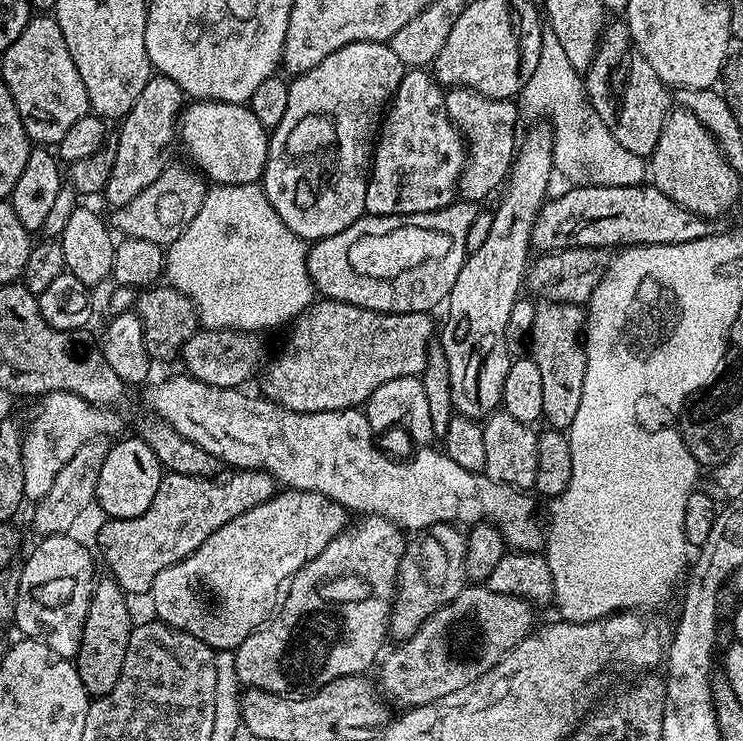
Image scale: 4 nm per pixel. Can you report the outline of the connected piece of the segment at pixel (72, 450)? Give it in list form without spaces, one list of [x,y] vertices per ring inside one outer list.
[[[49,392],[39,401],[40,409],[32,420],[32,425],[23,433],[22,446],[22,486],[25,501],[35,502],[46,498],[58,470],[90,442],[90,438],[115,437],[120,428],[120,416],[112,408],[99,408],[96,404],[78,398],[78,394],[69,392]]]

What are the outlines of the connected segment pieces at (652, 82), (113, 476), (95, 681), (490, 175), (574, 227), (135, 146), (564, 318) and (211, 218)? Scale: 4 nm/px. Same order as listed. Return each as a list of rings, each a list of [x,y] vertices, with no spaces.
[[[623,19],[605,23],[592,64],[584,76],[584,86],[598,118],[606,122],[606,130],[618,138],[620,145],[626,146],[630,154],[651,157],[670,111],[670,88],[654,74],[654,66],[642,58]]]
[[[139,438],[132,440],[117,439],[112,445],[110,454],[106,454],[106,462],[98,474],[98,490],[95,503],[105,513],[105,517],[113,520],[138,518],[138,514],[146,514],[150,510],[150,502],[154,502],[154,494],[158,494],[162,465],[160,459]]]
[[[111,578],[97,579],[92,589],[92,601],[88,607],[88,617],[82,630],[80,649],[74,657],[82,686],[86,686],[89,697],[105,696],[114,690],[114,682],[122,674],[122,662],[126,662],[126,646],[134,627],[134,619],[128,613],[129,597]]]
[[[459,86],[449,87],[445,91],[444,101],[449,118],[460,129],[460,135],[466,141],[466,159],[460,175],[459,195],[468,202],[481,202],[507,181],[508,173],[512,170],[518,147],[517,105],[512,100],[495,100],[478,94],[472,88]]]
[[[651,182],[634,186],[593,184],[545,200],[534,222],[532,248],[543,254],[561,252],[563,248],[616,250],[637,244],[698,242],[698,238],[716,235],[717,225],[712,224],[715,223],[709,217],[678,206],[678,202],[662,194]]]
[[[154,74],[146,82],[138,102],[119,121],[120,133],[114,147],[114,170],[110,170],[110,180],[106,182],[102,196],[112,203],[113,209],[126,206],[130,198],[138,198],[154,178],[158,178],[169,167],[168,147],[178,140],[178,125],[186,107],[184,91],[170,78]]]
[[[553,300],[537,303],[530,333],[530,355],[538,362],[538,371],[542,374],[542,420],[549,428],[567,430],[574,422],[574,414],[578,414],[582,382],[586,382],[585,331],[586,312],[581,305],[559,304]]]
[[[217,184],[204,194],[202,210],[194,222],[166,248],[166,280],[190,302],[194,302],[199,323],[205,328],[232,328],[235,332],[263,333],[263,328],[287,325],[312,307],[318,293],[308,273],[309,245],[293,234],[278,218],[263,187],[255,184]]]

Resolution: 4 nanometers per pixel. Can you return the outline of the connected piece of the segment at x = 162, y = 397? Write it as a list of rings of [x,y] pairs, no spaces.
[[[179,374],[180,376],[172,376],[169,380],[164,380],[156,388],[156,393],[152,396],[151,411],[155,415],[160,416],[166,422],[170,422],[170,426],[174,426],[174,430],[178,430],[178,434],[182,434],[182,438],[190,438],[190,442],[194,442],[198,446],[202,446],[202,450],[206,450],[206,454],[214,454],[214,458],[220,461],[221,465],[227,466],[232,470],[243,470],[246,468],[254,468],[262,472],[268,472],[277,485],[283,486],[288,490],[298,492],[317,492],[326,498],[330,498],[334,502],[338,502],[342,507],[348,509],[352,514],[371,514],[374,516],[382,516],[399,524],[401,529],[423,530],[434,526],[435,524],[454,524],[457,526],[471,526],[473,524],[490,523],[497,525],[500,529],[500,537],[503,538],[505,545],[509,549],[518,552],[540,552],[546,544],[546,532],[542,527],[542,520],[536,517],[536,504],[531,500],[527,491],[519,488],[511,488],[502,482],[494,482],[489,476],[477,474],[470,470],[462,470],[462,466],[458,466],[458,462],[454,462],[445,452],[437,450],[432,446],[420,446],[415,449],[409,460],[391,460],[382,449],[376,448],[377,437],[372,431],[370,422],[363,411],[355,408],[347,408],[341,412],[295,412],[294,410],[286,410],[280,404],[274,403],[272,400],[265,398],[263,395],[247,396],[244,390],[240,388],[219,388],[218,386],[210,386],[206,382],[196,380],[187,374]]]

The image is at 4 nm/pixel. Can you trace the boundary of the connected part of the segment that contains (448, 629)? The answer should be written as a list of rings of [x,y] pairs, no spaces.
[[[465,586],[458,598],[426,618],[417,632],[399,641],[397,648],[379,661],[379,687],[385,693],[393,692],[409,709],[469,688],[533,631],[532,612],[533,605],[517,596],[498,594],[486,586]]]

